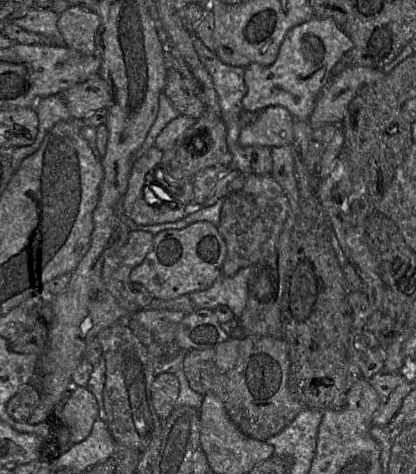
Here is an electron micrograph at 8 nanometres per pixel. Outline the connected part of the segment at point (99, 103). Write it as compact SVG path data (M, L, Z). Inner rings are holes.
M99 74L57 95L63 97L71 118L77 121L94 111L107 109L114 100L111 86Z

